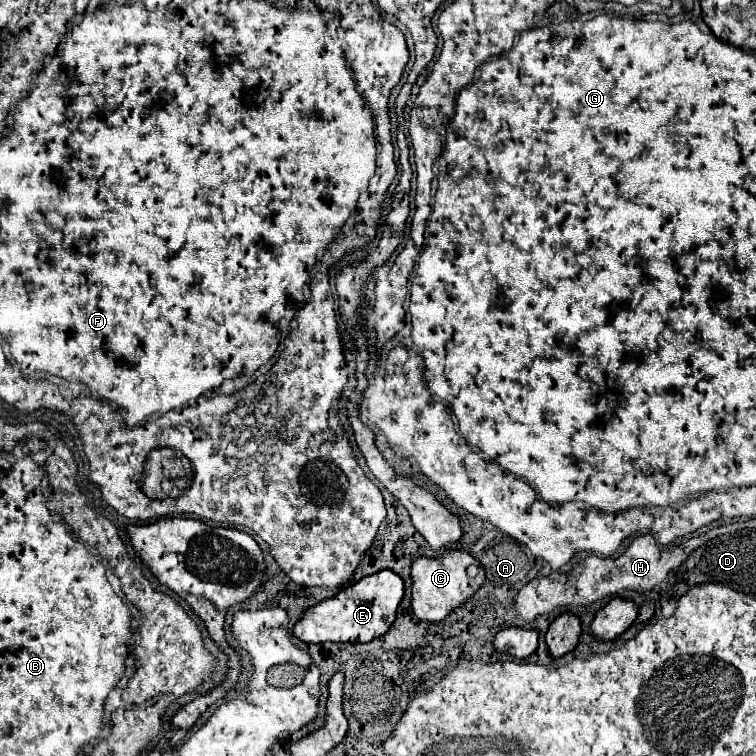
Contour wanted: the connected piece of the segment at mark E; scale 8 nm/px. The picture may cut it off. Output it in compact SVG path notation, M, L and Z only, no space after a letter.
M379 570L341 590L337 596L307 608L301 620L293 626L293 634L307 644L371 642L373 638L383 636L391 628L403 592L403 580L397 574L393 574L391 570Z

